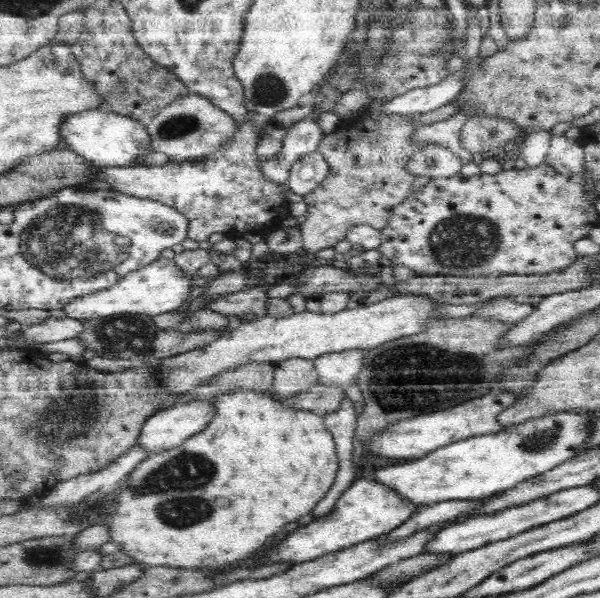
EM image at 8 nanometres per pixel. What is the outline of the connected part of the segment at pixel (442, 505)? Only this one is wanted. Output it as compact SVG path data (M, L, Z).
M480 498L479 500L446 500L421 506L420 512L416 512L411 520L400 527L396 527L394 531L384 533L383 536L388 536L390 541L400 537L408 537L415 531L426 529L429 525L436 524L438 521L449 520L465 511L467 513L484 500L486 498Z

